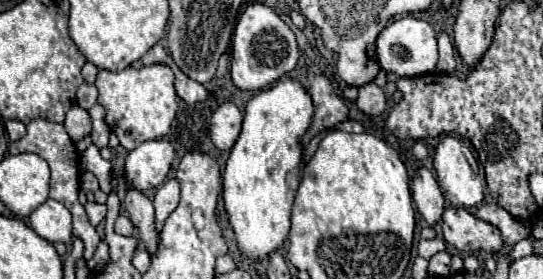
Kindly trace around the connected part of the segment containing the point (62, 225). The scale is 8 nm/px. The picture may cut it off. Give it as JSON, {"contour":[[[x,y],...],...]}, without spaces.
{"contour":[[[46,200],[28,216],[30,228],[48,242],[64,242],[72,240],[72,216],[70,212],[56,200]]]}

